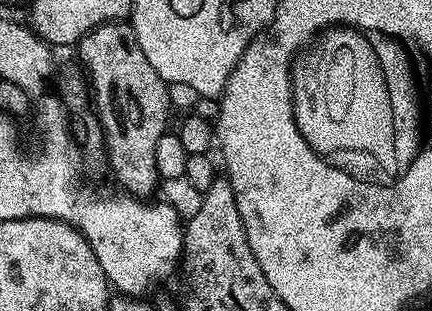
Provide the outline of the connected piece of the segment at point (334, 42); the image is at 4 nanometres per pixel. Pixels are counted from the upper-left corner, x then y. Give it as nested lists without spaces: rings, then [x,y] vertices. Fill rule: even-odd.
[[[330,28],[321,31],[314,37],[313,41],[297,55],[293,64],[293,119],[297,122],[299,132],[303,140],[315,153],[322,156],[334,156],[340,150],[362,150],[365,154],[370,154],[378,167],[393,166],[393,138],[389,138],[389,102],[385,102],[385,86],[381,86],[381,74],[373,70],[373,46],[365,46],[366,35],[362,31],[352,28]]]

